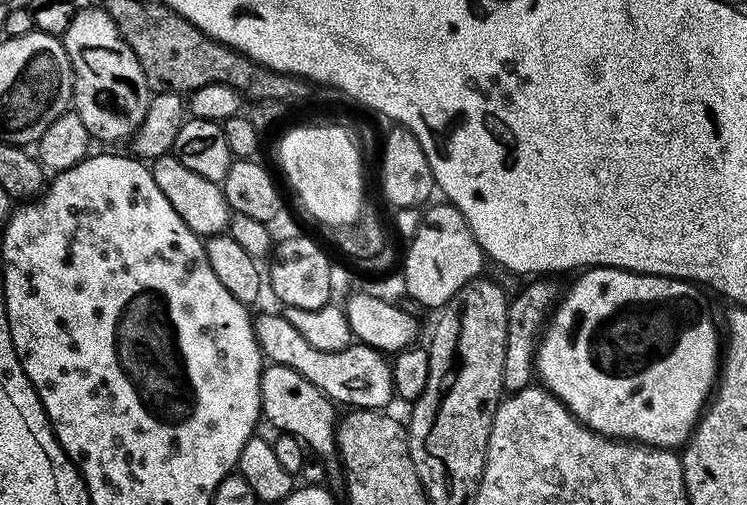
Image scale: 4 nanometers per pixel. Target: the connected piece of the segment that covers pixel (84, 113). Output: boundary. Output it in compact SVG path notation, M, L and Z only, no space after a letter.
M77 7L62 39L72 67L72 104L78 118L82 118L93 141L127 141L146 118L150 89L134 50L122 38L107 7Z

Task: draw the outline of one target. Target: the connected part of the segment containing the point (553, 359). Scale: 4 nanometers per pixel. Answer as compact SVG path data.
M594 267L581 271L577 276L580 277L569 286L568 293L559 297L536 345L534 372L538 380L540 378L539 383L558 397L587 428L602 436L653 448L679 449L687 444L718 383L718 353L722 348L722 336L717 321L715 324L711 314L704 309L701 289L687 280L674 280L671 276L645 276L638 272L627 272L624 268Z

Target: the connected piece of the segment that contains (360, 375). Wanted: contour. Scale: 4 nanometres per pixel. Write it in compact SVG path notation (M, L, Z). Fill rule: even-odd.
M282 314L276 316L256 316L254 320L256 341L260 350L273 364L281 364L306 378L322 394L337 406L351 406L353 409L371 408L384 410L396 396L396 387L392 377L392 366L389 357L368 344L352 342L346 348L327 352L312 346L291 325Z

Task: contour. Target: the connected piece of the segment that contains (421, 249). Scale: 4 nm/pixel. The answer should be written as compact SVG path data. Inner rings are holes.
M447 202L439 203L433 203L427 209L429 212L425 211L421 215L416 235L411 237L409 243L412 245L408 248L408 257L404 260L404 284L408 287L407 295L428 310L429 308L433 308L433 310L443 308L448 301L454 298L454 294L458 294L458 290L462 290L462 286L477 279L483 273L480 271L483 270L484 264L486 265L485 254L480 249L480 243L474 238L466 218L462 218L462 214L454 205Z

